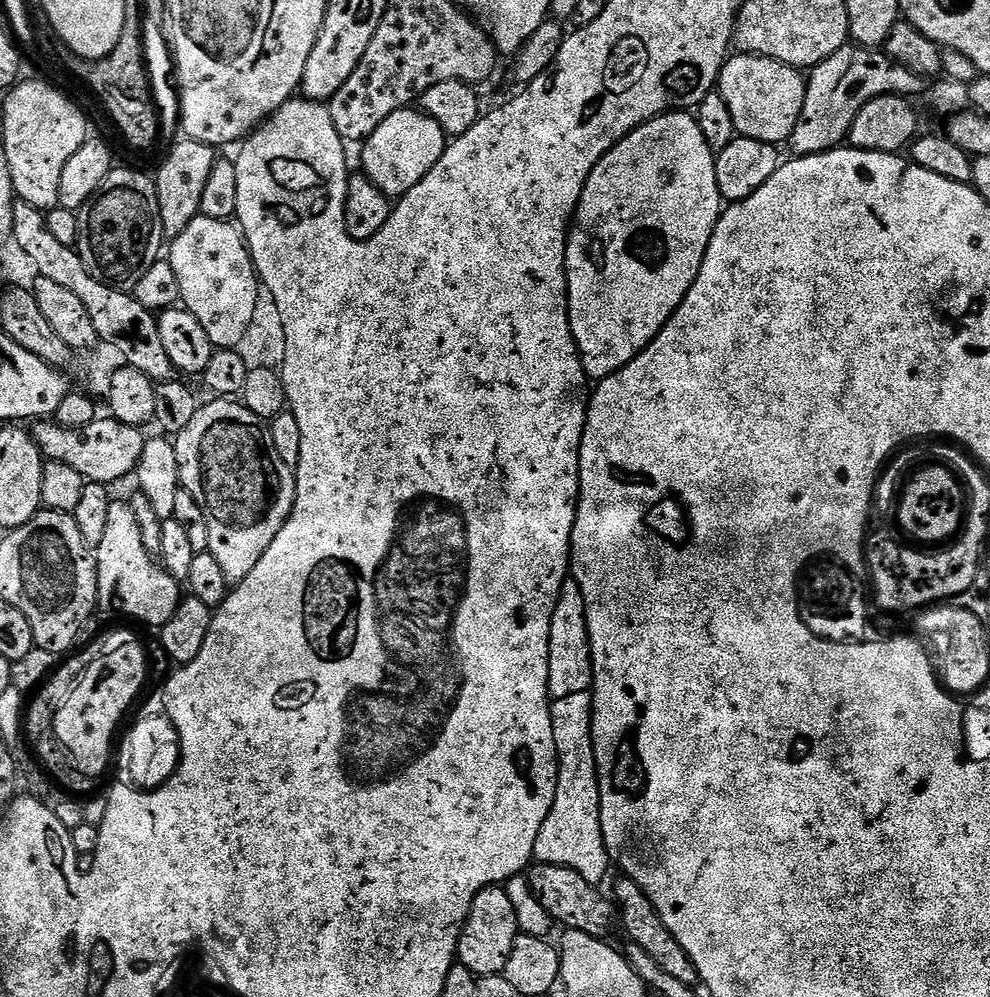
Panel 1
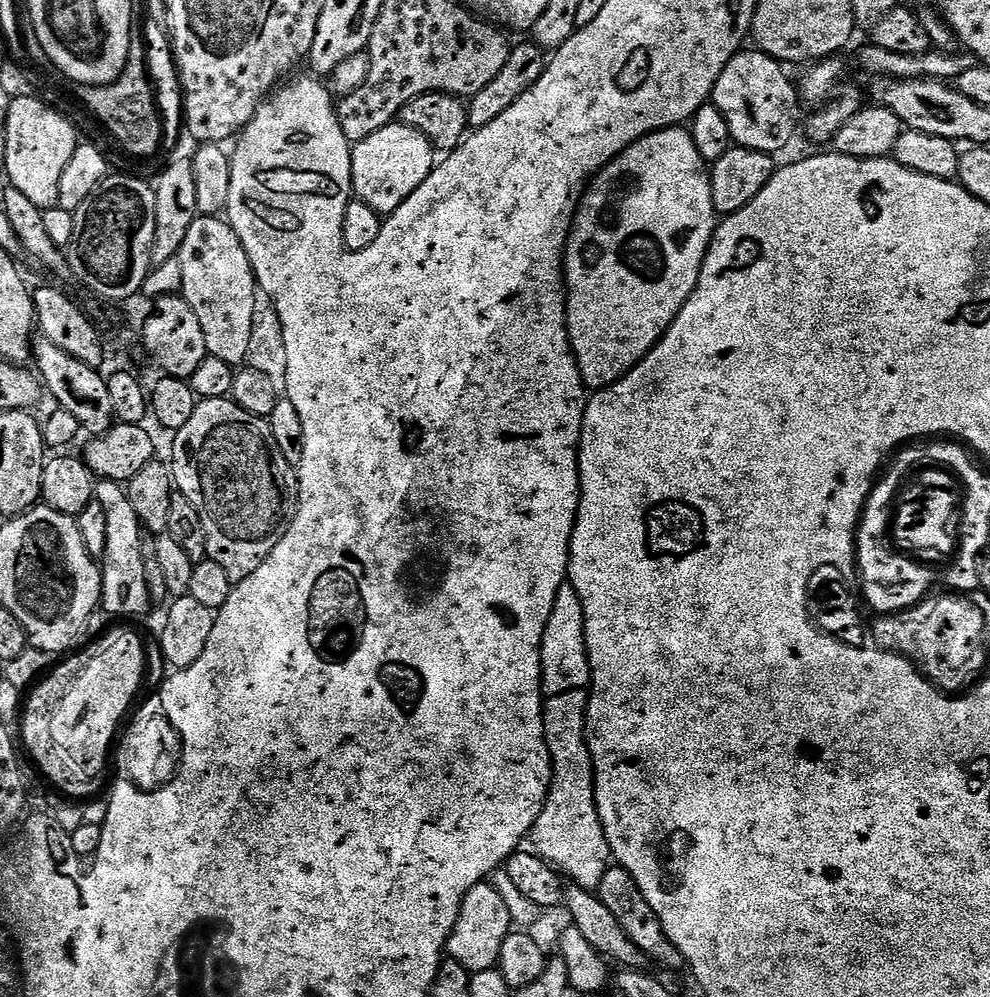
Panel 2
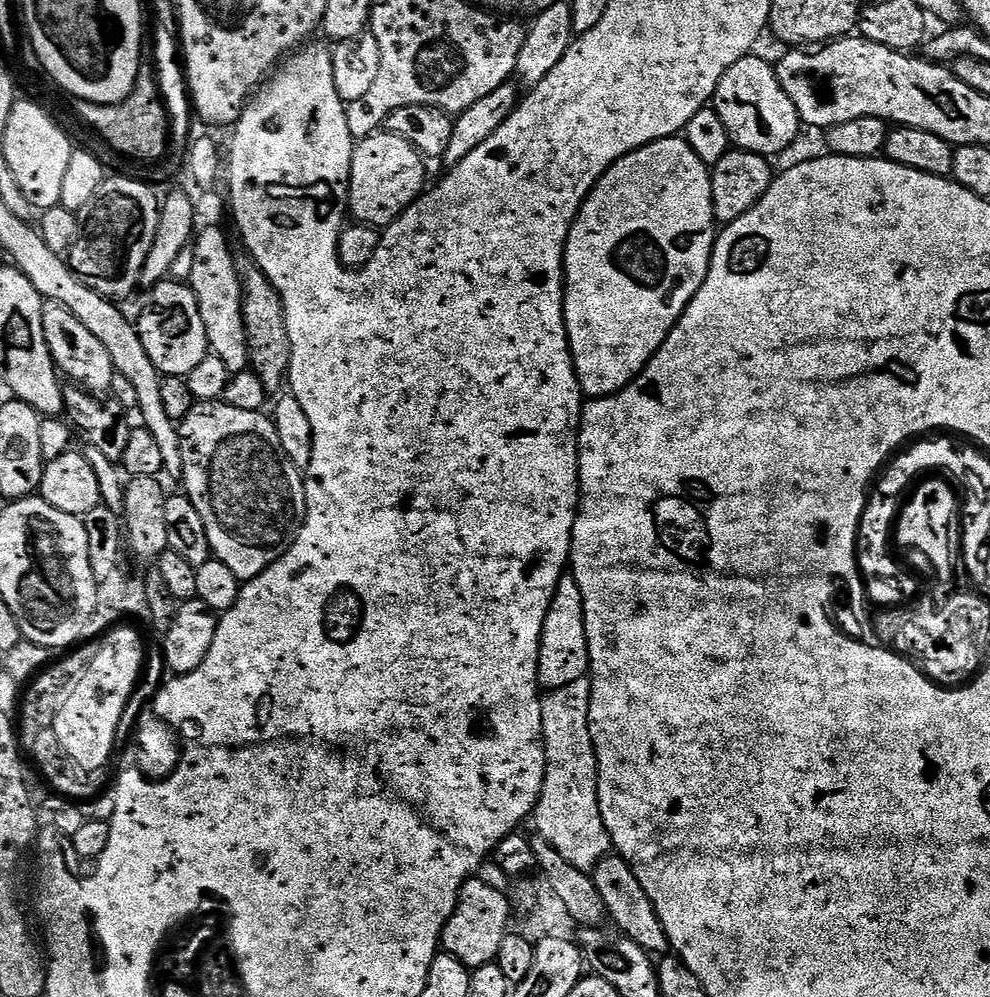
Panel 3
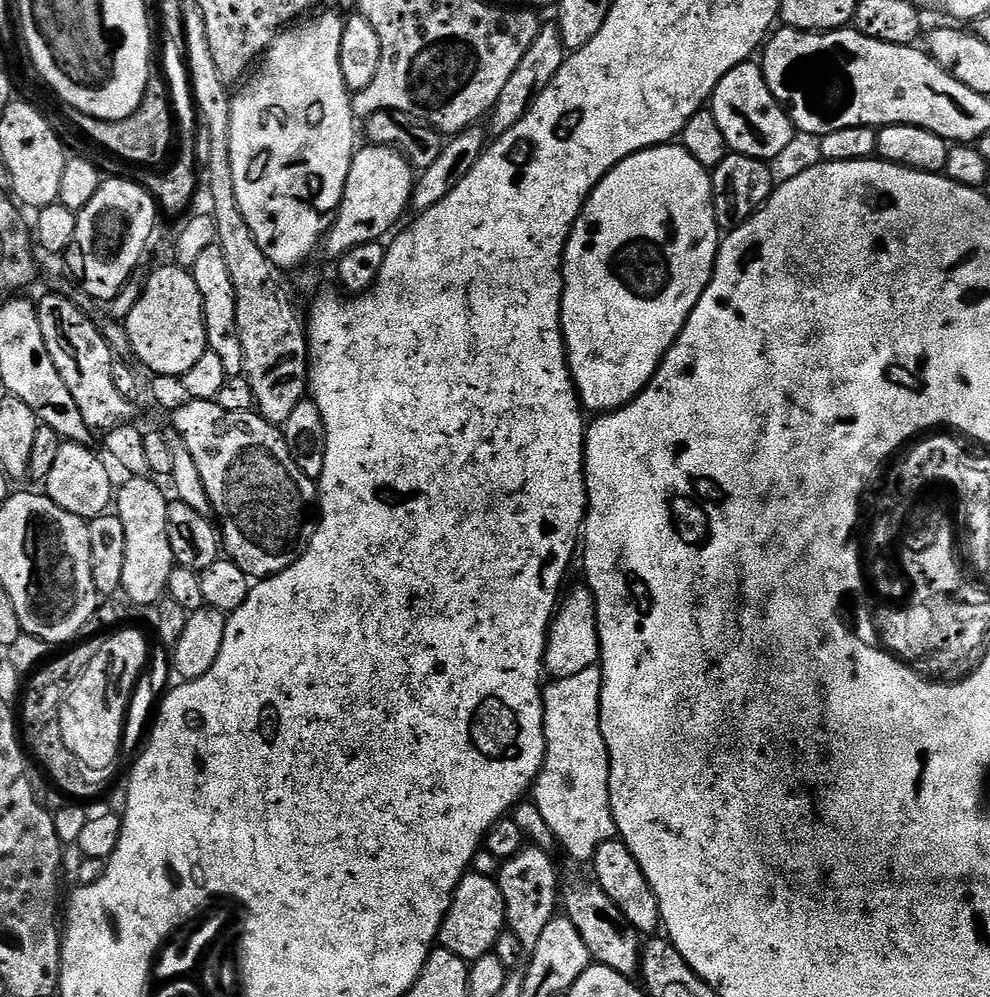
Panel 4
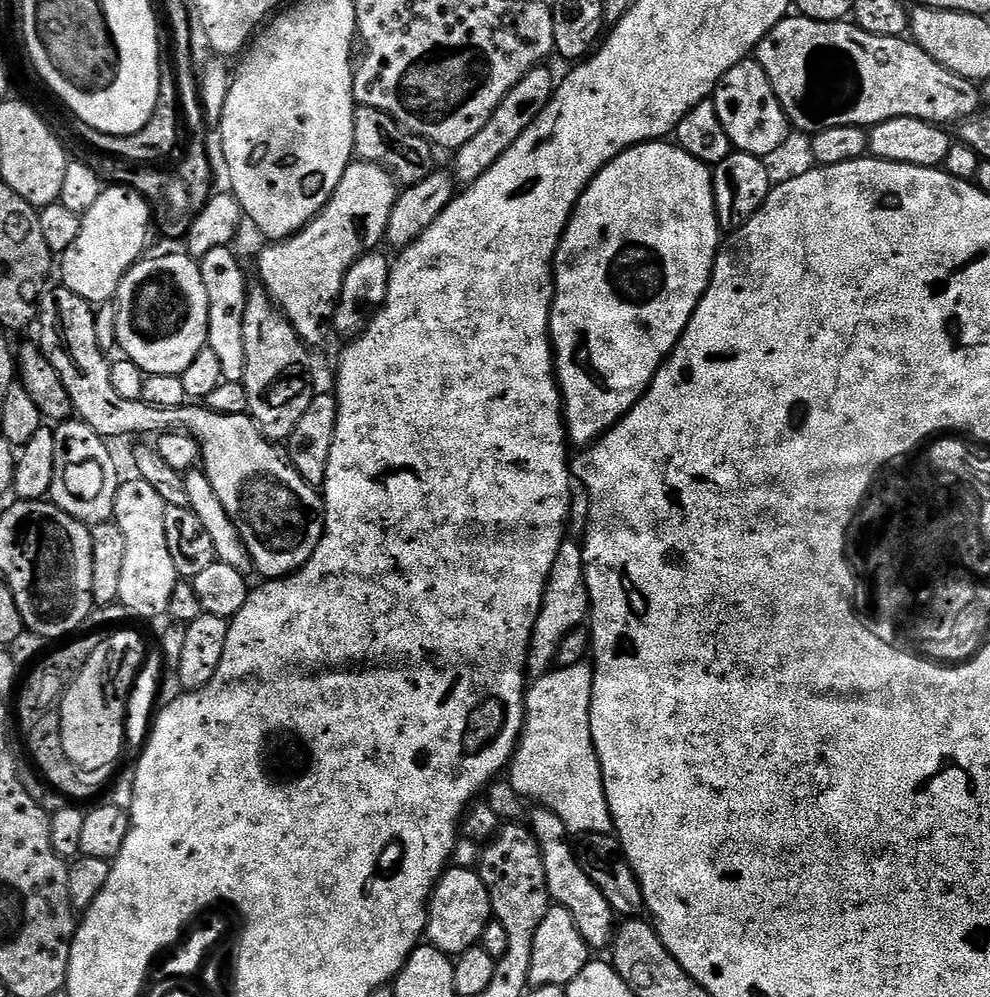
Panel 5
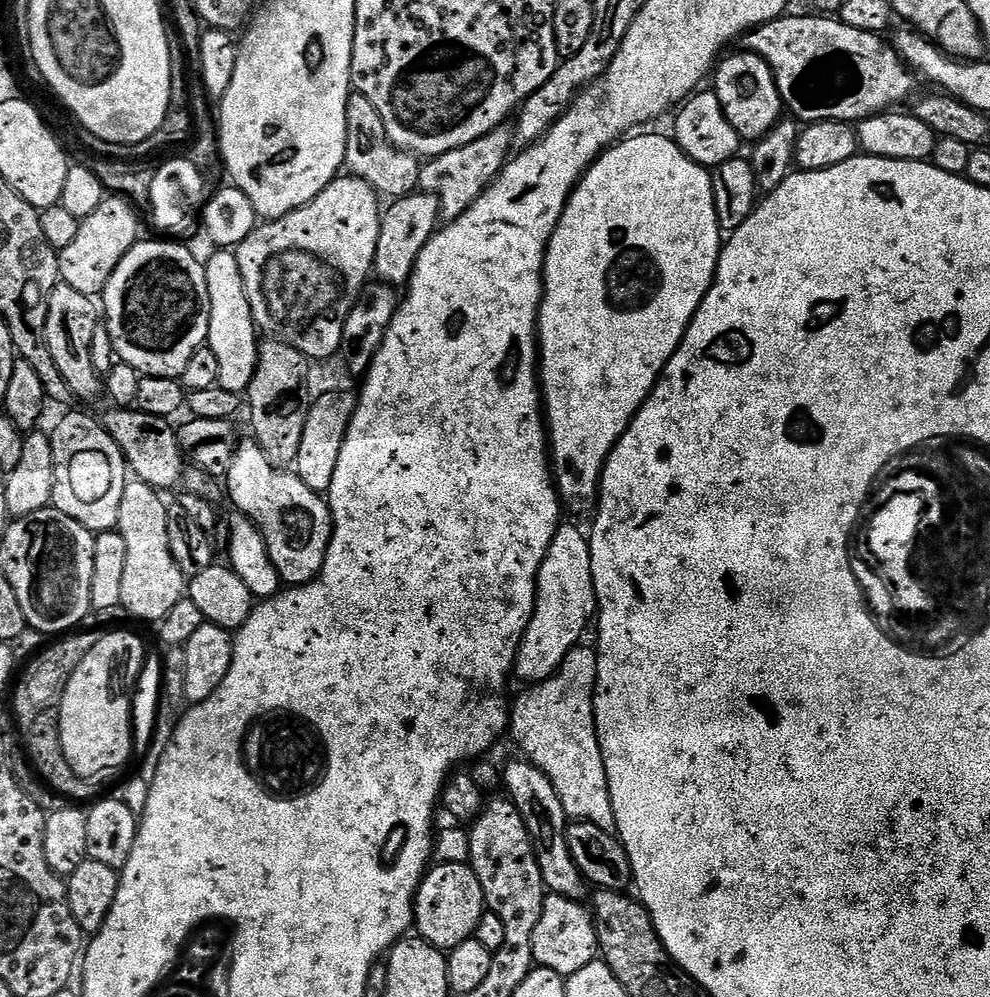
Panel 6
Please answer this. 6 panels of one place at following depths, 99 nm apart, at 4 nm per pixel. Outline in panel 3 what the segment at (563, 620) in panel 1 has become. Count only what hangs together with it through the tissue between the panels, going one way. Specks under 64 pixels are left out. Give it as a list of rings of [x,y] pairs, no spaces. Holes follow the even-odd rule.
[[[565,574],[561,576],[554,590],[554,598],[546,614],[546,622],[542,626],[540,653],[538,654],[538,683],[544,690],[561,688],[570,686],[570,682],[585,679],[589,672],[582,590],[578,590],[578,582],[572,575]]]

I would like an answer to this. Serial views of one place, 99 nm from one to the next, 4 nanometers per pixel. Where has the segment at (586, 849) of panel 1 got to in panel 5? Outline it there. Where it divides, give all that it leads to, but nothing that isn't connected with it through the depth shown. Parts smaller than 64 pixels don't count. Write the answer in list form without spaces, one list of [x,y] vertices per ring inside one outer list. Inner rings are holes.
[[[581,662],[574,666],[553,667],[544,676],[537,676],[527,685],[524,694],[524,729],[520,732],[520,740],[516,743],[516,752],[512,755],[510,767],[507,769],[506,777],[512,783],[512,788],[520,796],[529,796],[539,807],[549,808],[562,820],[562,826],[573,837],[593,836],[594,834],[609,834],[613,831],[612,815],[610,806],[606,802],[606,790],[604,789],[604,779],[602,778],[602,766],[598,762],[598,754],[594,746],[594,738],[590,734],[590,702],[592,701],[592,691],[594,690],[594,668],[591,663]]]

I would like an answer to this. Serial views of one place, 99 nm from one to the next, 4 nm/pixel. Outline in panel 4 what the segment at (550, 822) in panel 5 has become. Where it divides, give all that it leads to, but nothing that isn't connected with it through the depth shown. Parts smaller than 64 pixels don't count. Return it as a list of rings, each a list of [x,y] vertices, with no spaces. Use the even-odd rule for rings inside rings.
[[[572,880],[562,888],[562,912],[570,922],[574,922],[574,930],[582,934],[582,942],[586,942],[586,950],[590,950],[593,961],[602,966],[610,966],[618,974],[629,978],[637,975],[642,955],[642,940],[636,929],[624,923],[618,906],[606,898],[604,891],[595,882],[588,884],[584,880]]]

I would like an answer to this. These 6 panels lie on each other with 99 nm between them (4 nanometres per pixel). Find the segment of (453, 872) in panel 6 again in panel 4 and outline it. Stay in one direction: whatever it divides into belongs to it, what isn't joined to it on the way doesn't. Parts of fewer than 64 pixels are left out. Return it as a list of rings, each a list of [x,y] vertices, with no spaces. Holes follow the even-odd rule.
[[[469,871],[458,882],[456,892],[452,896],[448,913],[440,927],[439,947],[450,950],[450,954],[458,954],[458,958],[471,962],[489,955],[495,949],[498,938],[505,931],[504,903],[495,879]]]

